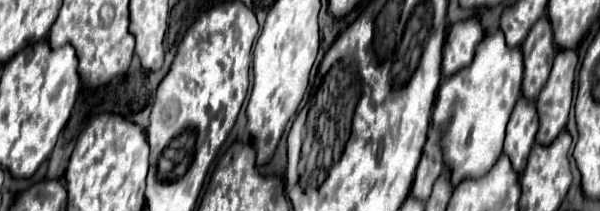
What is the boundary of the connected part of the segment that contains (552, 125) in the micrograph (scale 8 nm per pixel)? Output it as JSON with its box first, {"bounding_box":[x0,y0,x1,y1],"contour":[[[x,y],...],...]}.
{"bounding_box":[535,49,577,145],"contour":[[[561,49],[553,59],[549,81],[535,99],[535,107],[539,113],[537,143],[541,145],[549,145],[567,123],[573,99],[575,67],[577,67],[577,53],[573,49]]]}

